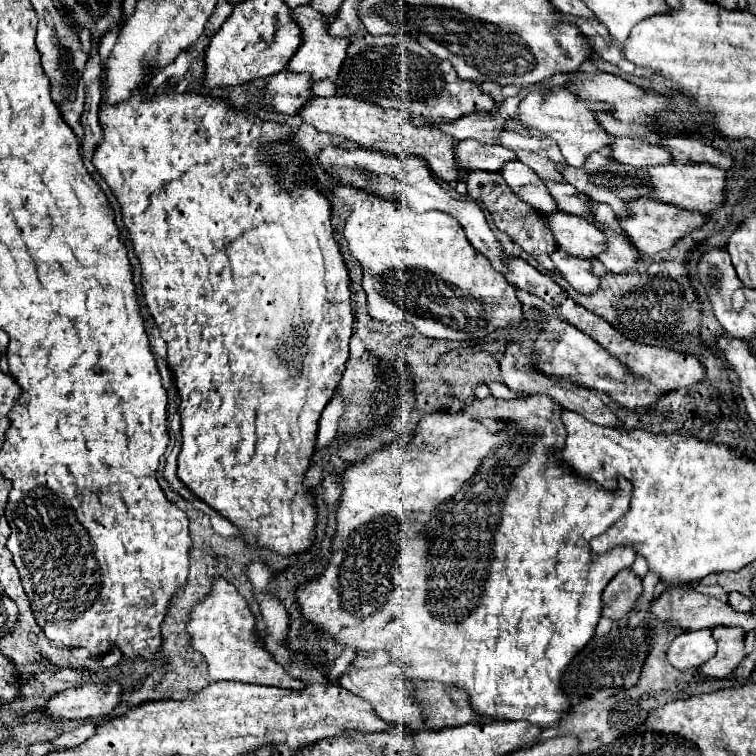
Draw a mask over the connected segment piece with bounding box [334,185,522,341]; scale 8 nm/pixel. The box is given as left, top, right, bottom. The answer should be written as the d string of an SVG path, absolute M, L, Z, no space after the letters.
M336 185L334 195L350 209L346 219L344 237L352 251L352 257L364 269L362 287L368 299L368 311L374 319L386 323L410 321L414 327L432 339L482 339L492 331L506 327L510 323L522 321L522 305L514 293L514 287L508 285L502 273L498 273L488 259L478 253L466 239L464 229L456 219L444 215L440 211L414 213L404 207L404 203L392 203L384 199L376 199L364 191L356 191L354 187Z

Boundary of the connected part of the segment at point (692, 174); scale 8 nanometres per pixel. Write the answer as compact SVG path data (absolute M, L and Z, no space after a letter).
M666 163L666 165L644 167L644 171L648 173L648 183L656 191L658 201L674 203L678 207L684 207L690 211L700 211L700 213L712 213L724 201L722 189L726 185L726 181L724 181L726 173L718 167L712 167L706 163Z

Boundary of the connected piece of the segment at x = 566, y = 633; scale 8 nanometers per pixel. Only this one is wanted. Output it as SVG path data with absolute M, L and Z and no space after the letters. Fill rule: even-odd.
M522 395L518 399L496 399L486 397L484 401L474 401L468 409L458 413L434 413L426 415L418 425L422 425L422 431L416 433L410 441L404 441L404 437L392 441L384 449L378 449L370 453L364 461L348 463L342 473L342 495L338 501L338 517L336 517L336 535L332 539L332 557L324 569L322 575L316 579L310 579L302 583L296 589L296 599L304 617L304 623L312 625L314 631L328 633L336 643L352 647L356 653L360 651L378 651L384 649L390 655L390 663L384 667L368 667L360 669L356 665L350 665L346 673L338 677L338 683L346 687L348 691L368 699L374 707L374 711L392 725L402 725L406 731L416 733L424 729L422 723L426 723L424 707L414 697L416 685L414 681L442 681L448 685L456 685L458 689L468 693L470 707L486 719L510 719L518 721L524 719L532 725L536 725L540 731L548 729L552 723L568 717L572 713L570 697L562 691L562 675L566 667L572 663L572 659L586 647L586 643L592 639L594 629L602 617L602 591L610 583L610 579L622 571L624 567L630 567L634 563L636 553L630 547L618 547L616 551L610 551L608 555L592 557L590 553L590 539L604 533L614 521L618 521L628 509L632 499L632 485L626 479L620 479L620 491L608 493L600 487L592 487L592 483L584 483L584 479L576 479L568 467L562 463L552 463L550 455L552 451L560 449L564 445L564 423L560 419L562 405L546 395ZM472 417L500 417L510 419L514 425L506 431L500 431L496 435L490 435L488 429L484 429L478 421Z

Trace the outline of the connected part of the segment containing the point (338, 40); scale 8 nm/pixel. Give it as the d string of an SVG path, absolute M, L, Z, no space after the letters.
M298 5L292 9L292 19L298 23L300 31L302 31L302 43L296 49L294 57L288 61L286 71L292 73L308 73L314 81L320 79L334 79L340 71L340 65L344 61L346 55L346 47L348 47L348 39L342 37L330 37L328 35L328 25L324 15L320 15L318 11L314 11L308 5Z

